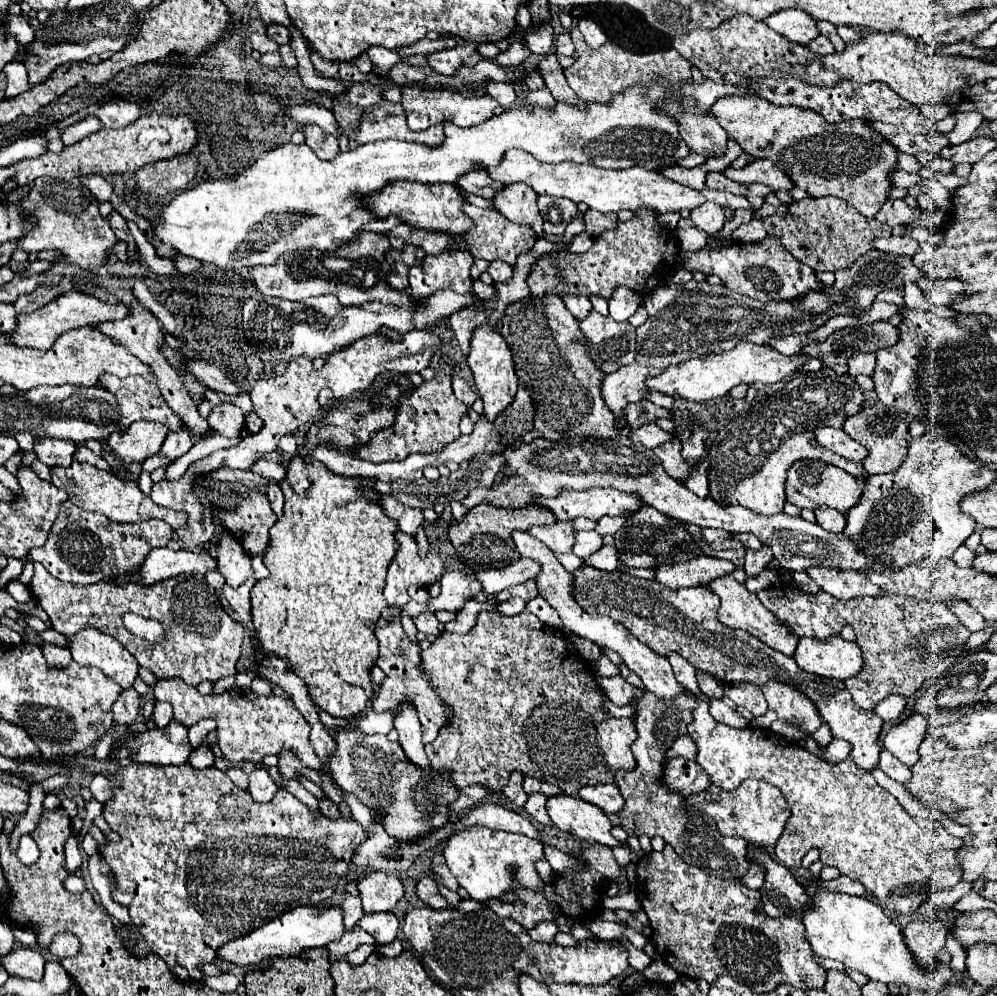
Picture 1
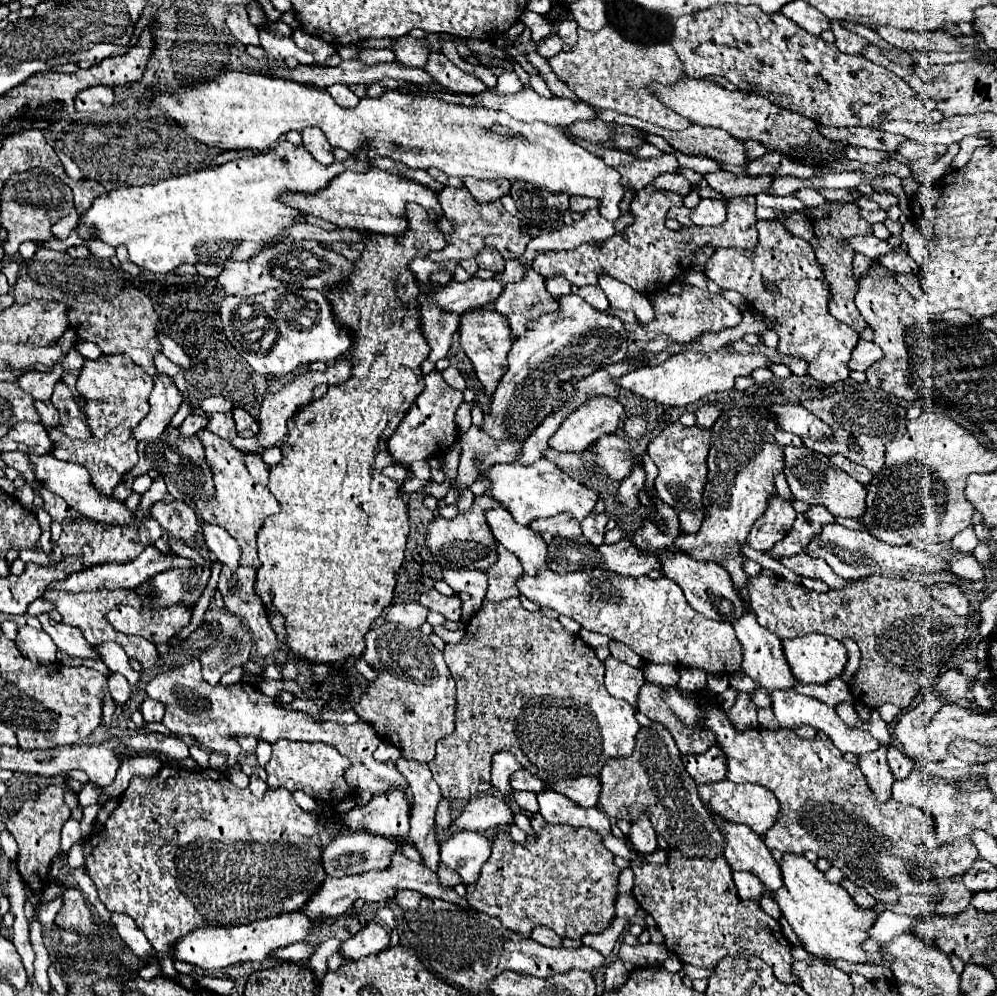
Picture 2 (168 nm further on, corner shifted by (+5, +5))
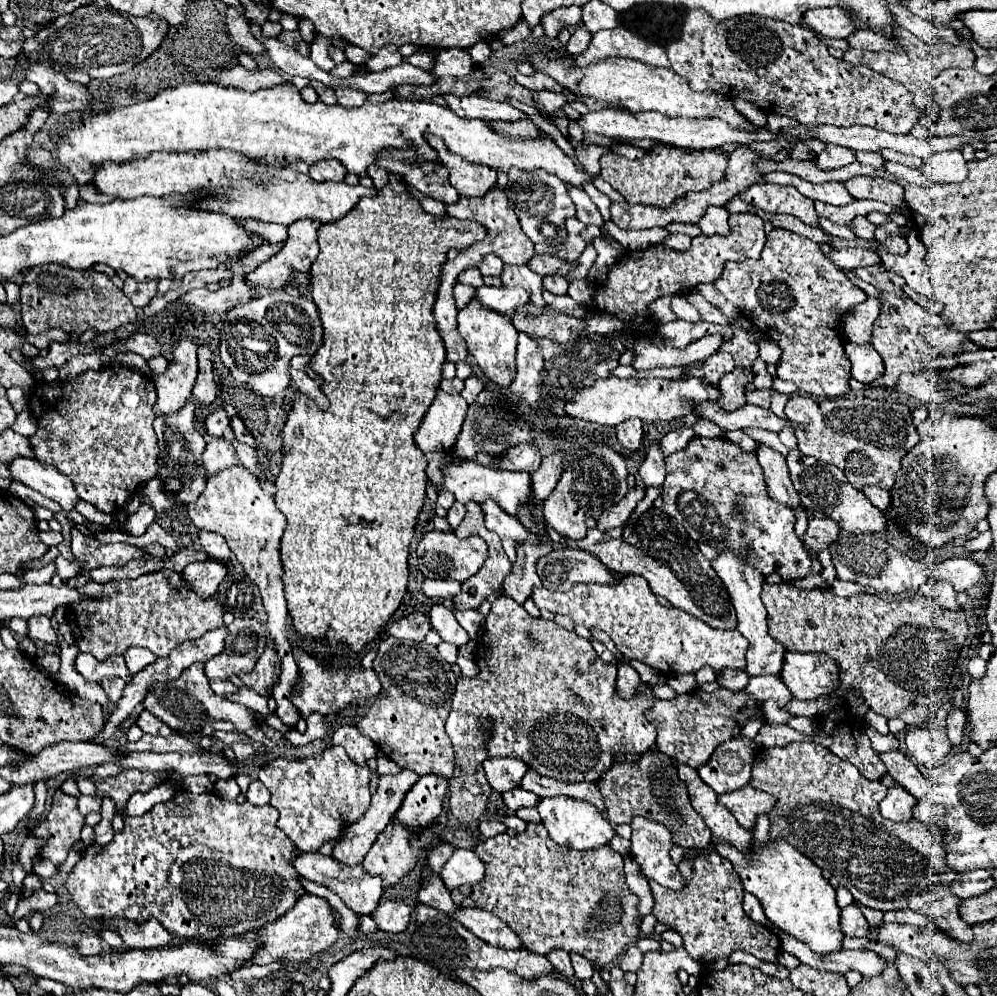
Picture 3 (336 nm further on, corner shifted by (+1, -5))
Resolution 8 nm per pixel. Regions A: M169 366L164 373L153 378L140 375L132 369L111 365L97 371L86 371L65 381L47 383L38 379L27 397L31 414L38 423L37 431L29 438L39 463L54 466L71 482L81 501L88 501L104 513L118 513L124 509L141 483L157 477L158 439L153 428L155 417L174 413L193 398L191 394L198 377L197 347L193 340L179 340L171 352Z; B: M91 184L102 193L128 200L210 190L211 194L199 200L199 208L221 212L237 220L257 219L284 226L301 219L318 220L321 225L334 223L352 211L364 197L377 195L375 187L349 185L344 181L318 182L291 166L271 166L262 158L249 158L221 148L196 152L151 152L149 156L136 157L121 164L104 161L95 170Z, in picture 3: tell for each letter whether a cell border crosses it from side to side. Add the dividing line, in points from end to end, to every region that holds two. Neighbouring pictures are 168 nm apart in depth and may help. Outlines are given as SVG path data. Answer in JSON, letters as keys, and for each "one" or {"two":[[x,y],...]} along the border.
{"A":{"two":[[153,378],[152,382],[156,391],[156,399],[152,406],[152,412],[155,416]]},"B":"one"}

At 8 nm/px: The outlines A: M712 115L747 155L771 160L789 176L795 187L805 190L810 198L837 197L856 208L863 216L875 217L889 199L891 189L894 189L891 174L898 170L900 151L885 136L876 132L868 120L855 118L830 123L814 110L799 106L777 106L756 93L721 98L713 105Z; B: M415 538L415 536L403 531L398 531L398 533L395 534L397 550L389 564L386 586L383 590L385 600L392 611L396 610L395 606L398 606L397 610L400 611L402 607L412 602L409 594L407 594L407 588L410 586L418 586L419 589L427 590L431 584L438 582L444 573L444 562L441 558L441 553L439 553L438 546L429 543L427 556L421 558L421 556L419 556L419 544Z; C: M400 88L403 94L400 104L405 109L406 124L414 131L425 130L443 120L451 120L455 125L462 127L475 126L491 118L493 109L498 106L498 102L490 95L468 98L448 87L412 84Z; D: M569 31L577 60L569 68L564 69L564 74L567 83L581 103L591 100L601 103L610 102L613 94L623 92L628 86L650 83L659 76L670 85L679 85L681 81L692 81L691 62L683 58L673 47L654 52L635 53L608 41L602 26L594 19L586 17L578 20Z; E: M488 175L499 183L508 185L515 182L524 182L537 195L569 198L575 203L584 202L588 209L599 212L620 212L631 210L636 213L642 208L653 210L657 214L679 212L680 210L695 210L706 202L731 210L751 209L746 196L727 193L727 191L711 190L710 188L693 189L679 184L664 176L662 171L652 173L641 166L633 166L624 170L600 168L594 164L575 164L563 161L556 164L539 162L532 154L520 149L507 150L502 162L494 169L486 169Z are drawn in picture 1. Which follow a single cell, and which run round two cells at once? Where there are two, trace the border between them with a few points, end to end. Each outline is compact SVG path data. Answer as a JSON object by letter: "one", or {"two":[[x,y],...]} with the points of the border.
{"A":"one","B":"one","C":"one","D":{"two":[[574,26],[582,35],[584,42],[593,49],[608,41]]},"E":"one"}

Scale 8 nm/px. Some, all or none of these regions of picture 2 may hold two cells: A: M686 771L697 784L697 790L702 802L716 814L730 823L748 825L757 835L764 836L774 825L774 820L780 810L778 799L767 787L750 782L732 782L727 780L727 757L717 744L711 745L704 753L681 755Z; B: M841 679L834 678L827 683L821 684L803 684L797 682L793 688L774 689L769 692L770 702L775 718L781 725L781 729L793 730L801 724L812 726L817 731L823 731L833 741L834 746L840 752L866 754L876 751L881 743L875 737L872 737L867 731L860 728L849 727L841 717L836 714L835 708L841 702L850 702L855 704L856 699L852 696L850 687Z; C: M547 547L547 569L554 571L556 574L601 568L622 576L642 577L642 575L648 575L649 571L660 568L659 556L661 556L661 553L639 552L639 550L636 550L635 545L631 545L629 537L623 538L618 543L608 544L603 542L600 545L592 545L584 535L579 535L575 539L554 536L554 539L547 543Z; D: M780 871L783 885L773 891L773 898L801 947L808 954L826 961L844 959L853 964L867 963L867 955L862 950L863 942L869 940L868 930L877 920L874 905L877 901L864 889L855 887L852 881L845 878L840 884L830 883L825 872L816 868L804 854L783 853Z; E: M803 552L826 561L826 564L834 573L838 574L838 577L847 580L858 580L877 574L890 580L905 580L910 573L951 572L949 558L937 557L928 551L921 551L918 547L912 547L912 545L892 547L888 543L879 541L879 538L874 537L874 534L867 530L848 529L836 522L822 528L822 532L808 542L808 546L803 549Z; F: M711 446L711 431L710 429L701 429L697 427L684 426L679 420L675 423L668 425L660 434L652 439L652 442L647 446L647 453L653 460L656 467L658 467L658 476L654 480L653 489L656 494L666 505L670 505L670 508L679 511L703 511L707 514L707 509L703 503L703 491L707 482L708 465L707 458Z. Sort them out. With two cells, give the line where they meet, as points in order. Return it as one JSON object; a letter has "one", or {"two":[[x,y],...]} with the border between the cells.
{"A":{"two":[[726,780],[711,782],[697,784]]},"B":{"two":[[792,688],[797,692],[817,698],[834,708]]},"C":"one","D":{"two":[[840,884],[860,908],[872,909]]},"E":"one","F":"one"}

